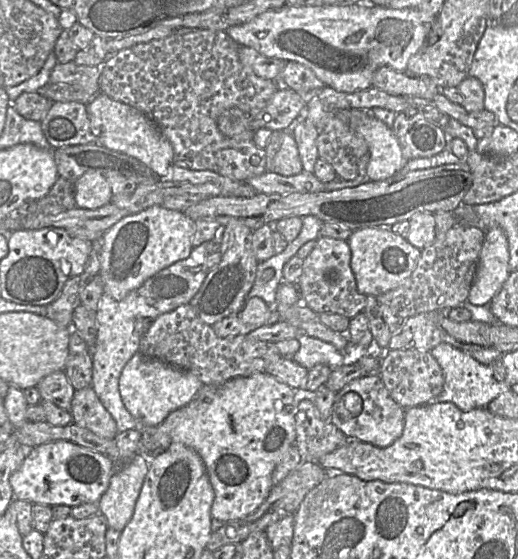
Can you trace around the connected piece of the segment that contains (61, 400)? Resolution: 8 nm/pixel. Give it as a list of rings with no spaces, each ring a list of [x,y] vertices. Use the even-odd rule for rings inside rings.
[[[64,371],[54,372],[44,377],[37,385],[42,400],[50,401],[57,407],[71,412],[75,389]]]

